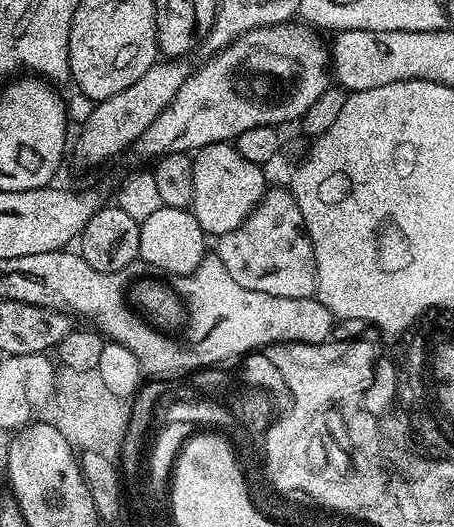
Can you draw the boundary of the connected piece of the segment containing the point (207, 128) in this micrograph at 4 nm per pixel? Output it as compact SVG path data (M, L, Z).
M302 23L266 25L265 27L257 27L253 31L241 35L233 43L229 43L226 47L219 50L219 52L210 54L206 58L208 61L196 73L194 70L188 76L185 83L181 83L181 91L177 91L173 103L169 103L169 107L165 107L165 111L161 111L161 115L157 115L157 119L153 119L153 123L149 123L149 127L145 127L143 134L134 143L134 152L139 152L143 157L151 157L150 159L161 158L166 153L191 153L218 141L234 142L235 137L241 135L241 131L249 131L249 127L261 127L262 125L283 127L286 121L291 121L291 123L298 122L299 118L305 115L305 111L309 111L309 107L313 107L313 103L317 103L317 99L321 99L321 95L329 88L329 49L325 41L323 45L322 39L318 36L322 37L314 28Z

